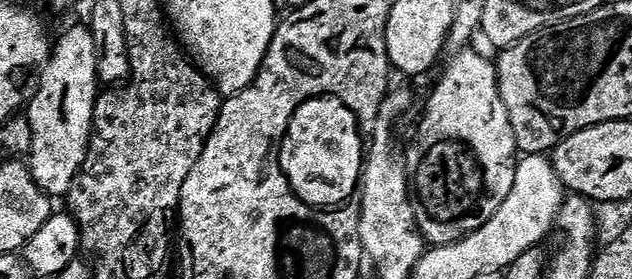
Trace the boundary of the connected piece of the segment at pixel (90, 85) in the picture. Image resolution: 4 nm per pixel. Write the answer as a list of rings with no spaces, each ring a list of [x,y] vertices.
[[[85,24],[72,26],[59,41],[57,38],[53,42],[50,60],[41,66],[41,73],[42,78],[39,79],[38,90],[34,93],[34,102],[28,110],[32,123],[32,147],[28,154],[28,164],[35,183],[44,190],[47,197],[65,198],[82,169],[90,146],[90,134],[94,132],[94,102],[100,92],[100,82],[96,75],[96,43],[92,43],[92,35]]]

